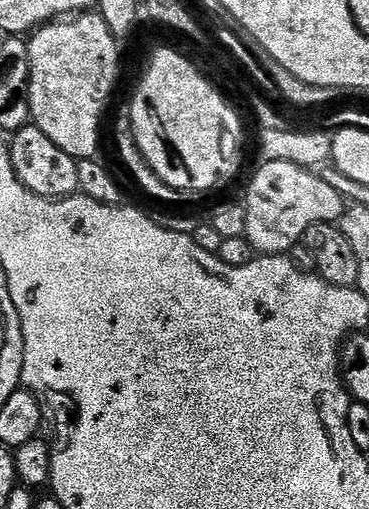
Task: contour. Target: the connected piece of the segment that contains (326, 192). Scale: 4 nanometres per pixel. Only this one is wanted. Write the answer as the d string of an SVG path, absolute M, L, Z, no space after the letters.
M262 161L260 165L261 167L254 172L253 179L249 182L249 191L243 195L245 211L247 212L245 237L249 239L249 243L252 244L258 255L288 255L289 249L296 242L298 245L304 239L307 228L311 228L311 224L336 223L340 219L341 213L347 205L346 199L342 198L339 192L335 192L335 188L331 188L331 184L327 184L327 180L323 180L320 173L314 172L308 166L300 166L297 162Z

